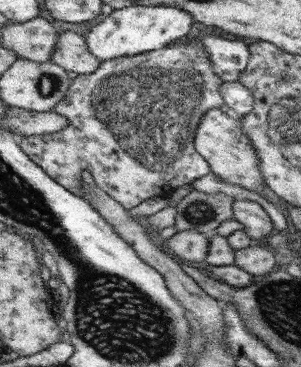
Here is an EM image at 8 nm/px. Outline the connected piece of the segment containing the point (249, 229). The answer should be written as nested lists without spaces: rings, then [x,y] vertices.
[[[234,200],[232,218],[242,224],[242,230],[250,239],[260,240],[275,232],[269,216],[255,202]]]

